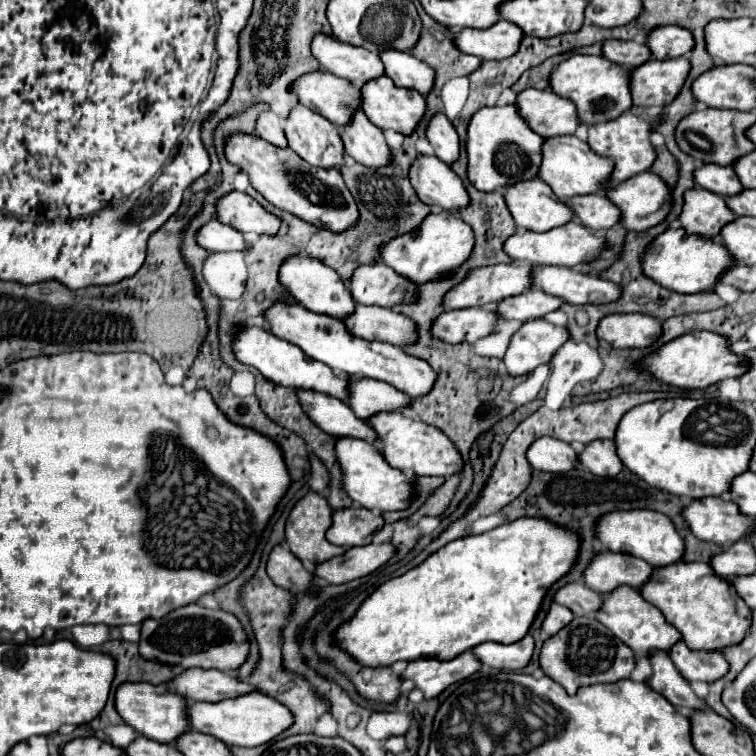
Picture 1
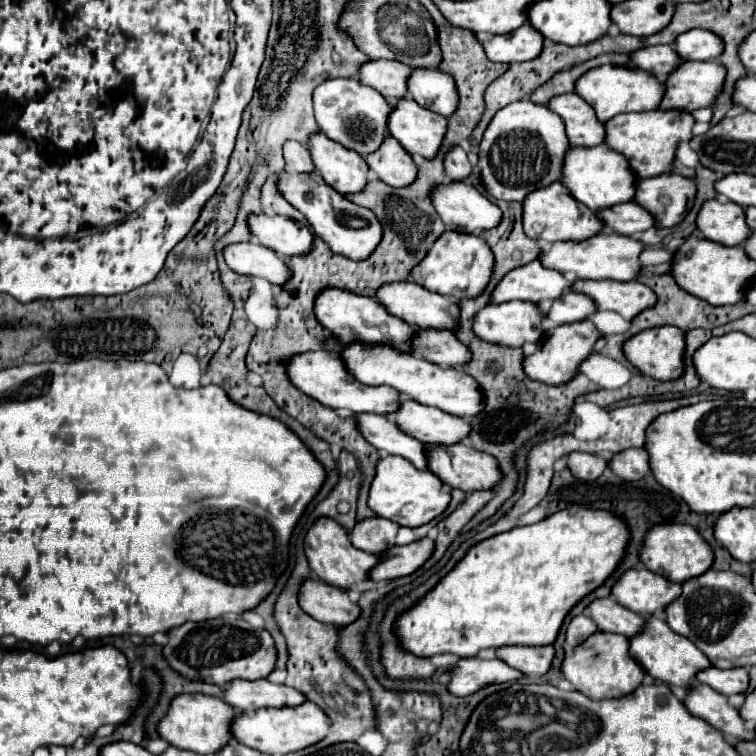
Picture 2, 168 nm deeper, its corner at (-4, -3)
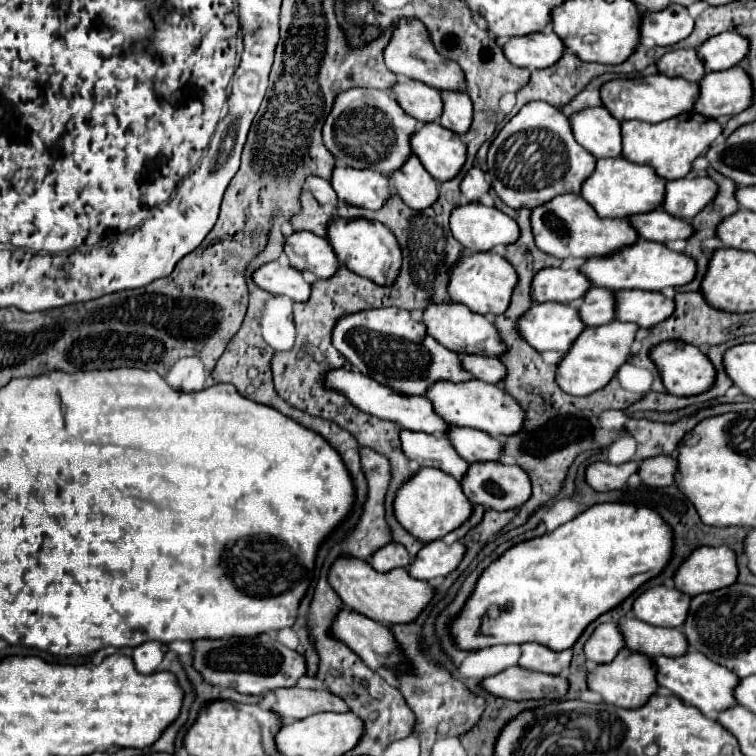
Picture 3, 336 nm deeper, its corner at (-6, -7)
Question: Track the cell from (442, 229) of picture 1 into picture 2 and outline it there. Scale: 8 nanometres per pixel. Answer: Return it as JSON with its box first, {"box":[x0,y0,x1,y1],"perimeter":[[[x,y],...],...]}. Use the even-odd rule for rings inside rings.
{"box":[409,231,495,299],"perimeter":[[[445,231],[429,249],[427,257],[411,271],[409,279],[441,295],[451,295],[455,299],[475,299],[489,285],[493,275],[493,265],[495,265],[495,259],[485,239],[477,235]]]}

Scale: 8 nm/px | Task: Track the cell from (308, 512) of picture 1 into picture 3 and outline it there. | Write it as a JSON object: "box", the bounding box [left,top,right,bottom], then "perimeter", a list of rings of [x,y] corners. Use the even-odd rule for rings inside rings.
{"box":[329,555,433,625],"perimeter":[[[341,555],[339,559],[335,559],[335,563],[329,569],[329,583],[347,607],[383,625],[413,621],[433,595],[433,587],[427,585],[425,581],[409,577],[407,569],[399,567],[387,573],[379,573],[373,567],[369,567],[367,561],[357,559],[353,555]]]}

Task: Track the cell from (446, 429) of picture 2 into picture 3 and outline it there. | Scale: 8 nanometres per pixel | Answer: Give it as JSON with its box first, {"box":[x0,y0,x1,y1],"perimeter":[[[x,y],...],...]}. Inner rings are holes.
{"box":[445,425,501,463],"perimeter":[[[449,425],[445,435],[451,441],[453,449],[469,463],[499,459],[501,455],[501,439],[495,439],[485,431]]]}

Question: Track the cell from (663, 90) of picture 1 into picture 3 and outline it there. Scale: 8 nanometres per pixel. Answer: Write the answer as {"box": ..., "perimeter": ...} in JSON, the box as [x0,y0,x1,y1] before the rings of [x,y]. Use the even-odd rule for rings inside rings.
{"box":[693,65,753,119],"perimeter":[[[735,65],[725,71],[705,73],[699,83],[699,97],[693,103],[693,111],[711,119],[719,115],[735,115],[749,107],[751,97],[753,89],[749,75]]]}

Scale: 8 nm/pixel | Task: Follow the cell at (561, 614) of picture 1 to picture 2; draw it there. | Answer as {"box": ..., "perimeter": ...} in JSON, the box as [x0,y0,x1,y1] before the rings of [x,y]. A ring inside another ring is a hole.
{"box":[565,615,599,653],"perimeter":[[[577,615],[571,619],[569,627],[567,627],[567,639],[565,639],[565,651],[571,653],[575,647],[579,647],[579,643],[583,643],[583,639],[591,633],[595,635],[595,631],[599,631],[599,627],[595,627],[595,623],[585,617],[585,615]]]}

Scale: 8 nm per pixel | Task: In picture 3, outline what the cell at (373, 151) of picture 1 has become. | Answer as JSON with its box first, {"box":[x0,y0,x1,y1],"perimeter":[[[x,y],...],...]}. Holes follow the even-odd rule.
{"box":[389,155,437,209],"perimeter":[[[411,155],[405,165],[389,175],[389,181],[405,205],[413,209],[431,207],[437,199],[437,179],[433,179],[421,161]]]}

